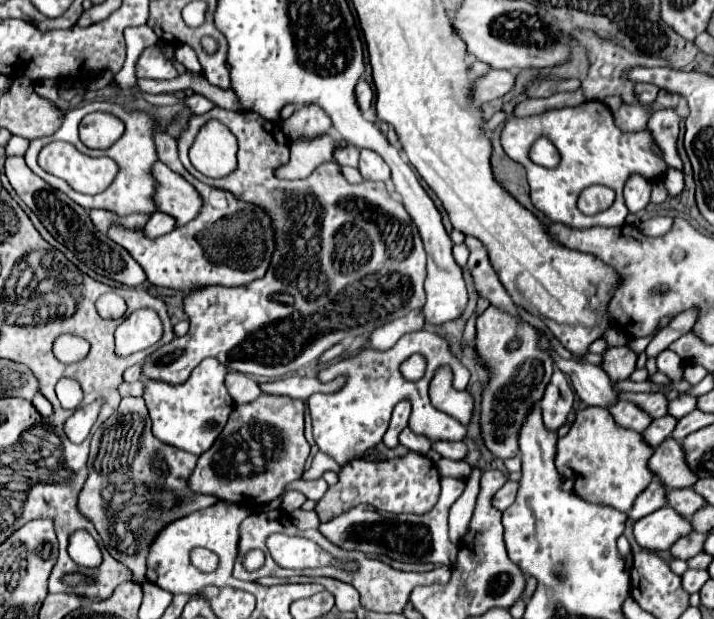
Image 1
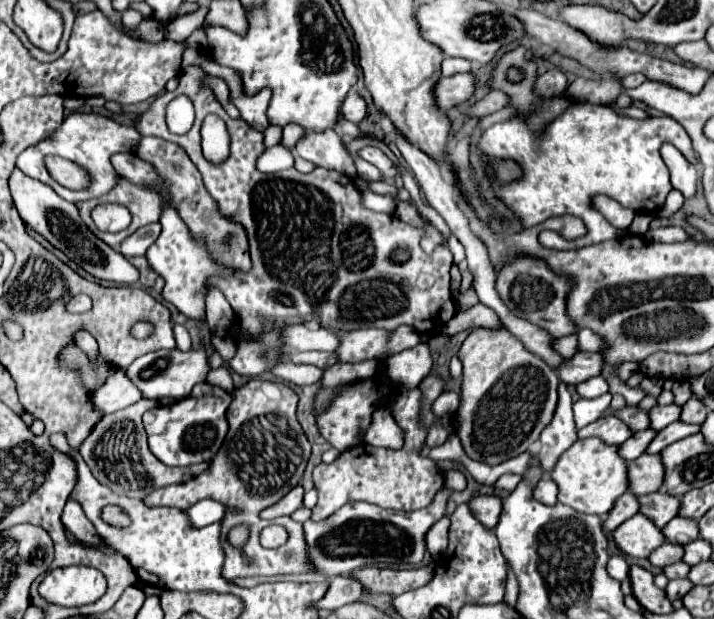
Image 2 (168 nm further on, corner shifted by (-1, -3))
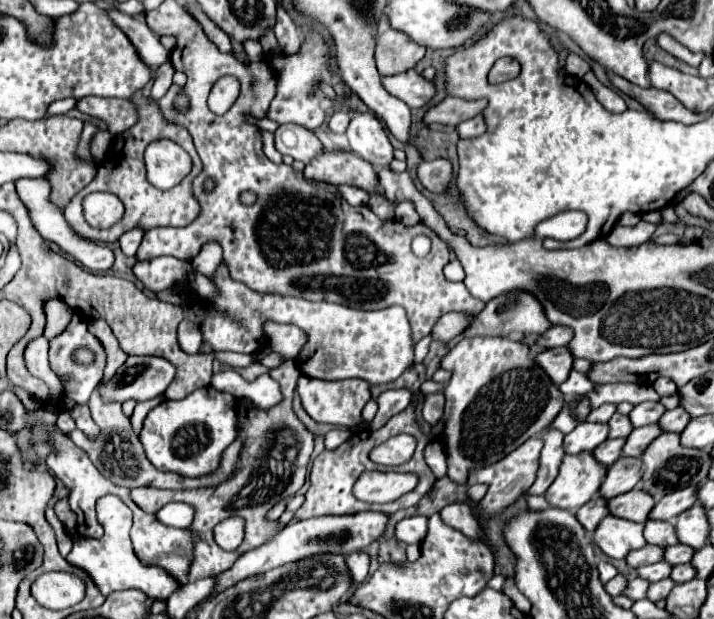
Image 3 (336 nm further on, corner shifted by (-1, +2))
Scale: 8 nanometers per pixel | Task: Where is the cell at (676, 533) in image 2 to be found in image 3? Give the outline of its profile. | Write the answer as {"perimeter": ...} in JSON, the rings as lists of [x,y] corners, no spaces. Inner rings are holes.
{"perimeter":[[[648,521],[646,529],[644,529],[644,537],[648,543],[652,545],[662,545],[662,547],[670,547],[678,543],[678,535],[676,535],[676,527],[670,521]]]}

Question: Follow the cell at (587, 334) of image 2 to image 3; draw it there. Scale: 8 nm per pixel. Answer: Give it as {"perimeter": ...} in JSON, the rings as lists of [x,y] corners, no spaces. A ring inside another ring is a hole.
{"perimeter":[[[556,325],[550,331],[542,333],[542,337],[538,339],[538,343],[544,345],[544,347],[560,347],[560,345],[568,345],[572,341],[572,337],[574,337],[574,331],[570,327]]]}

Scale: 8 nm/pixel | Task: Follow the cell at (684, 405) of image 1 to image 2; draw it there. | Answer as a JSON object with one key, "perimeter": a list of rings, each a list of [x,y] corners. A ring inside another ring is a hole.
{"perimeter":[[[668,404],[668,406],[652,406],[650,408],[650,428],[652,430],[662,430],[668,424],[676,422],[680,418],[680,406]]]}

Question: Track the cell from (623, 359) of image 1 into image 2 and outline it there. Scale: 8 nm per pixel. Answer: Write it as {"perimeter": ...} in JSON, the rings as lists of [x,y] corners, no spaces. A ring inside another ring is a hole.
{"perimeter":[[[576,352],[572,358],[566,358],[558,368],[558,376],[568,386],[576,386],[592,376],[602,372],[602,356],[598,352]]]}

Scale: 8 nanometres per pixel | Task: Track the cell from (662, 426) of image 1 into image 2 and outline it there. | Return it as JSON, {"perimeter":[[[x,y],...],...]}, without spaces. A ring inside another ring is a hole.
{"perimeter":[[[652,428],[642,430],[642,432],[636,432],[636,434],[630,436],[630,440],[626,440],[626,442],[622,442],[622,444],[618,446],[618,454],[620,454],[626,462],[636,460],[640,454],[644,454],[646,446],[650,444],[650,440],[652,440],[654,436],[656,436],[656,432],[654,432]]]}

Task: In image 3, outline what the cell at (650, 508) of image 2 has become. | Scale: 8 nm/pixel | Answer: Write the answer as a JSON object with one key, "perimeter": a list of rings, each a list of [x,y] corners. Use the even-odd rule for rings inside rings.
{"perimeter":[[[636,487],[626,495],[618,495],[610,499],[610,513],[628,521],[646,523],[654,505],[656,505],[654,497],[650,497],[650,493],[646,493],[642,487]]]}

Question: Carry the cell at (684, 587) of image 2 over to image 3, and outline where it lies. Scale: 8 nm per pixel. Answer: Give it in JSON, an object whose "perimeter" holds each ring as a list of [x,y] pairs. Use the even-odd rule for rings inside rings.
{"perimeter":[[[662,579],[662,581],[658,581],[658,583],[652,583],[650,585],[650,589],[648,589],[648,599],[650,601],[660,601],[660,599],[666,599],[666,595],[672,591],[672,587],[674,587],[676,583],[672,581],[672,579]]]}

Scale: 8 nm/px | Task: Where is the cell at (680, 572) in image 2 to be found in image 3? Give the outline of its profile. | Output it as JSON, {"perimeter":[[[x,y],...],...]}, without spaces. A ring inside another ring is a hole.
{"perimeter":[[[658,561],[658,563],[652,563],[652,565],[640,567],[638,573],[640,573],[642,579],[648,579],[650,583],[654,583],[654,581],[660,581],[660,579],[670,577],[670,573],[672,573],[672,565],[666,563],[666,561]]]}

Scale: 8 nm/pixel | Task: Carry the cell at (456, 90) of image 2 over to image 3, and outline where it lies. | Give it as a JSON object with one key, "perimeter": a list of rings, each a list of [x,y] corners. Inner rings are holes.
{"perimeter":[[[416,69],[384,77],[382,85],[390,95],[402,99],[410,109],[424,107],[436,95],[436,83],[432,79],[424,79],[422,73],[416,73]]]}

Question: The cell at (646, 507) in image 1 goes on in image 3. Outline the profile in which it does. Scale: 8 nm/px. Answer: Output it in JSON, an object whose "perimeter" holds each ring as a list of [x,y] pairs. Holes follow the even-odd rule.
{"perimeter":[[[598,497],[598,499],[592,499],[590,503],[582,505],[582,509],[578,509],[578,521],[586,527],[586,531],[590,531],[590,535],[594,535],[594,529],[598,527],[598,523],[610,515],[608,511],[608,499],[604,497]]]}

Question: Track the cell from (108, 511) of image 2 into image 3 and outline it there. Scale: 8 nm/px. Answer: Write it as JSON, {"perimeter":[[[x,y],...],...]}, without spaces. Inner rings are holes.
{"perimeter":[[[104,495],[96,503],[96,513],[98,513],[98,521],[104,527],[104,537],[100,539],[76,537],[72,551],[68,553],[66,559],[72,565],[88,571],[88,575],[104,595],[110,595],[114,591],[124,591],[124,589],[140,589],[150,599],[166,601],[178,589],[178,583],[174,583],[174,579],[170,579],[170,575],[162,571],[162,567],[146,567],[134,555],[132,541],[130,541],[132,511],[128,509],[128,505],[116,495]]]}

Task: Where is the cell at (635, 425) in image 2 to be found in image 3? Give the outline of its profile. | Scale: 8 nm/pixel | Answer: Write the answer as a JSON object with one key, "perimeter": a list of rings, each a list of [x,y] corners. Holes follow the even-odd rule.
{"perimeter":[[[614,413],[610,419],[610,437],[628,437],[632,433],[632,423],[628,415]]]}

